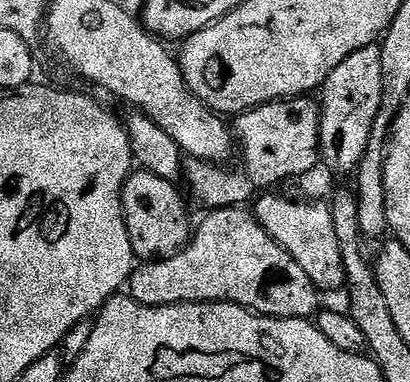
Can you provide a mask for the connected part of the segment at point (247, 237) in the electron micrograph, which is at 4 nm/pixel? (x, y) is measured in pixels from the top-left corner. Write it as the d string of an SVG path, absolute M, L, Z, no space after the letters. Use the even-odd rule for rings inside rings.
M221 207L208 210L204 215L207 216L200 223L198 220L191 239L177 254L170 255L168 259L147 261L136 266L135 270L131 272L129 280L129 294L132 299L150 307L164 307L174 303L232 303L247 307L250 311L257 312L258 315L271 315L274 319L311 319L320 310L320 292L313 285L313 281L309 281L309 277L305 277L305 269L301 269L301 265L297 265L297 261L293 261L293 257L289 257L289 253L285 249L281 249L281 245L277 245L277 241L273 241L271 234L256 221L250 210L243 207Z

